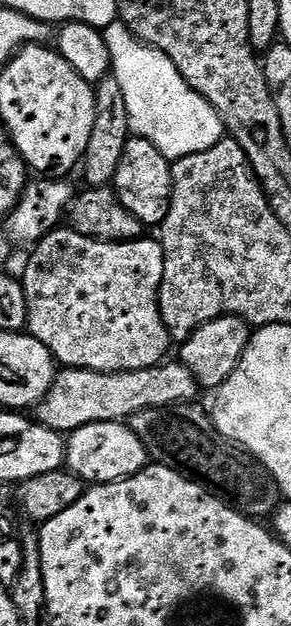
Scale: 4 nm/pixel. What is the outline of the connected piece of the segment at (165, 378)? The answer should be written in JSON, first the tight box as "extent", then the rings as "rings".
{"extent":[36,361,200,432],"rings":[[[181,361],[169,362],[119,374],[59,369],[55,373],[52,388],[36,407],[36,421],[49,430],[69,432],[84,428],[84,424],[129,420],[136,412],[148,408],[193,403],[197,399],[194,397],[200,393],[198,382]]]}

